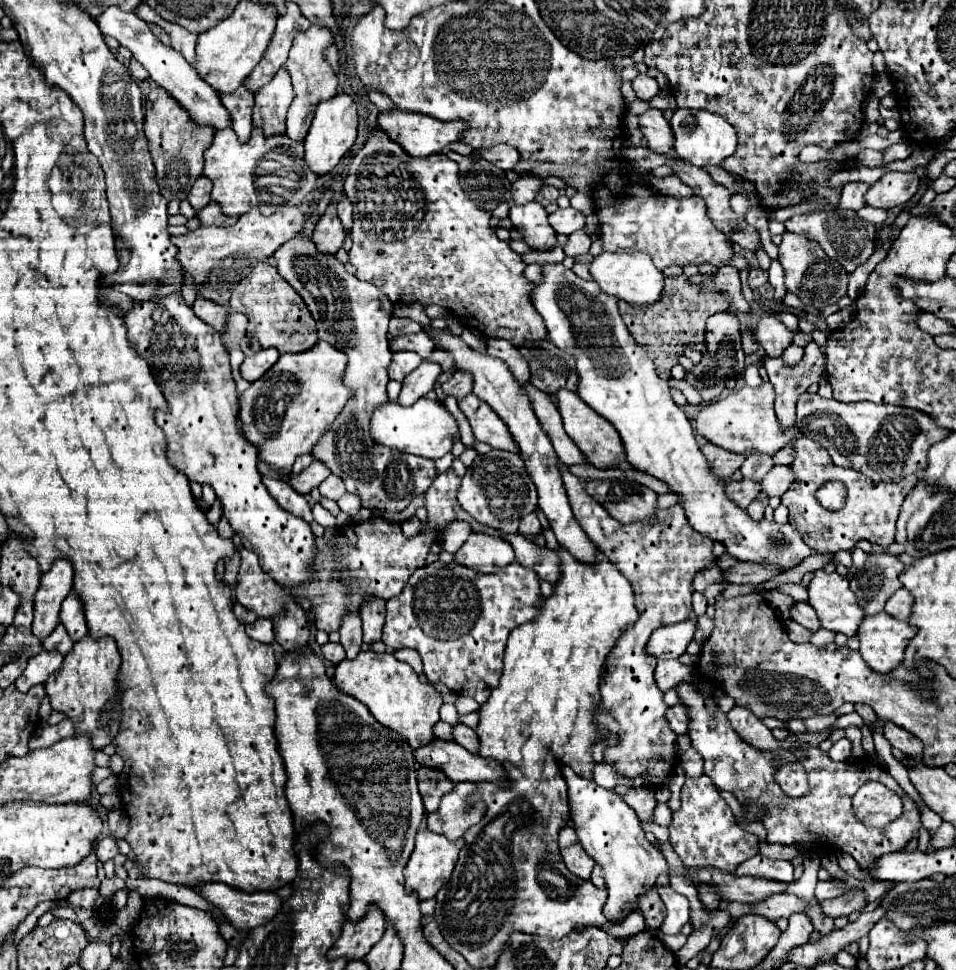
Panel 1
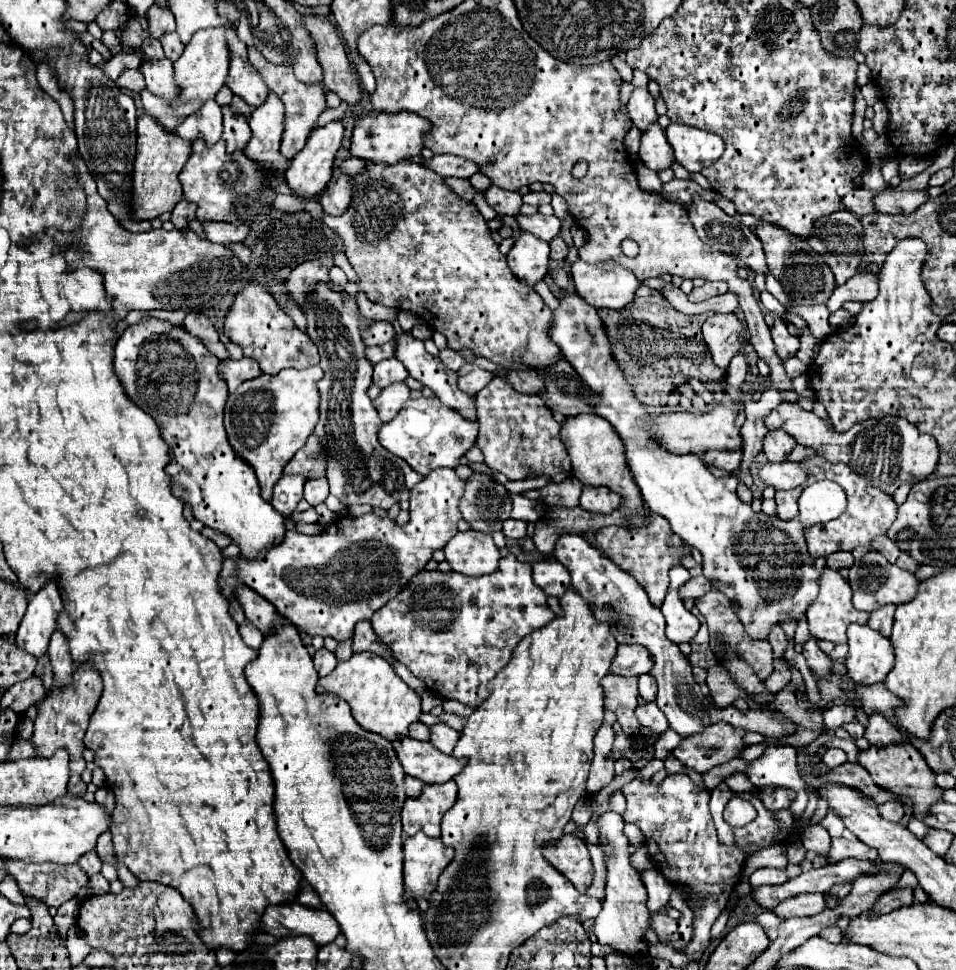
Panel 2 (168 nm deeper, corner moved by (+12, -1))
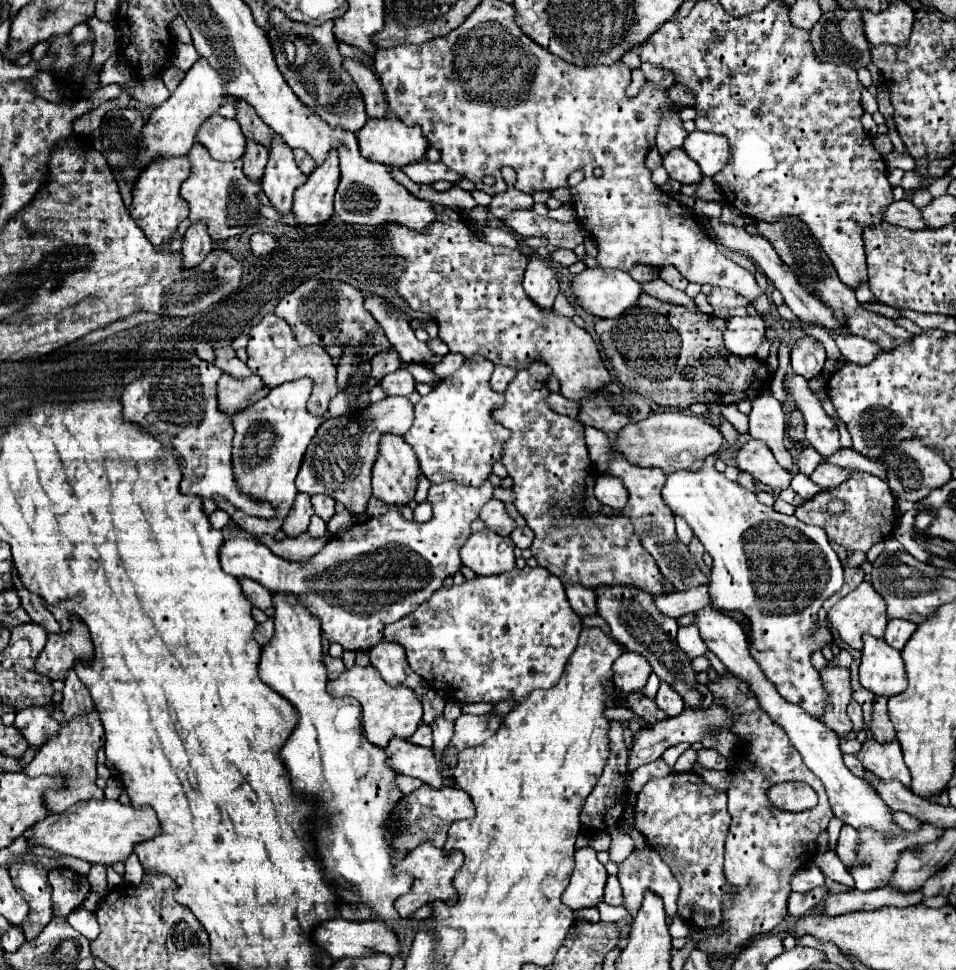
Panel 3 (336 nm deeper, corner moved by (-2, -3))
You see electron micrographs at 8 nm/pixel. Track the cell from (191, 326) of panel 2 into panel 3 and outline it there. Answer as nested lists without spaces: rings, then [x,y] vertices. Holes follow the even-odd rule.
[[[232,346],[216,348],[216,362],[214,362],[214,366],[218,366],[224,374],[230,374],[234,378],[248,378],[248,376],[252,376],[248,366],[236,358]]]

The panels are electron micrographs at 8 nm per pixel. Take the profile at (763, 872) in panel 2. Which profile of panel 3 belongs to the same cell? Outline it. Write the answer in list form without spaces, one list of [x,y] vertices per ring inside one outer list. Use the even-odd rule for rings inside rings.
[[[808,864],[806,868],[800,868],[792,876],[792,890],[794,892],[808,892],[818,886],[824,886],[824,874],[816,864]]]

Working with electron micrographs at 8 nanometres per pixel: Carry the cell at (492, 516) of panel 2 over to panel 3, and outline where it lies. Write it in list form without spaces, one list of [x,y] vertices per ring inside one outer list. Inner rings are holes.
[[[494,498],[482,508],[480,518],[486,522],[486,526],[490,530],[494,530],[494,532],[498,532],[502,536],[510,536],[512,530],[516,528],[516,522],[508,516],[508,512],[504,508],[504,502],[494,500]]]

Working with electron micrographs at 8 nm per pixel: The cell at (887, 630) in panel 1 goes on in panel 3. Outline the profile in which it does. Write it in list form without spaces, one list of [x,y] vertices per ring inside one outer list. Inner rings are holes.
[[[866,634],[860,664],[860,684],[872,694],[884,698],[902,694],[902,690],[908,686],[908,678],[900,652],[888,646],[884,640]]]

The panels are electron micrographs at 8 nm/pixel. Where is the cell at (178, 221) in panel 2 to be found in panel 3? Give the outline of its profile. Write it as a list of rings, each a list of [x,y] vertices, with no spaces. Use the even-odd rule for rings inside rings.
[[[200,222],[192,224],[184,234],[184,242],[182,242],[182,254],[184,254],[182,266],[186,270],[198,266],[208,256],[210,250],[212,250],[212,238],[208,238],[204,226],[200,226]]]

